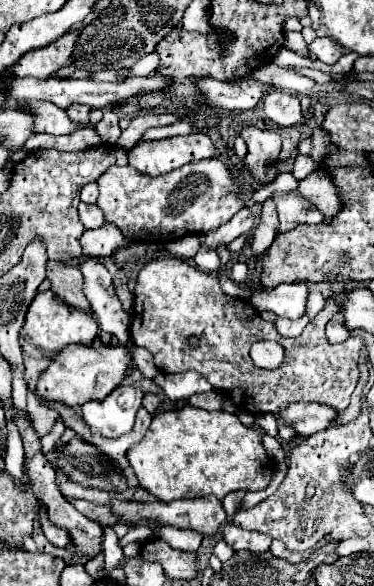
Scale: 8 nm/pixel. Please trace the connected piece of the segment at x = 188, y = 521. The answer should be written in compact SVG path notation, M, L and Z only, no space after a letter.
M206 496L206 498L194 498L194 500L176 500L176 502L118 502L112 500L110 506L114 508L114 512L120 516L122 522L126 524L136 524L138 520L152 520L164 526L174 526L174 528L188 528L188 530L196 530L202 532L204 536L212 536L216 534L222 524L226 522L226 512L222 508L222 502L214 496Z

